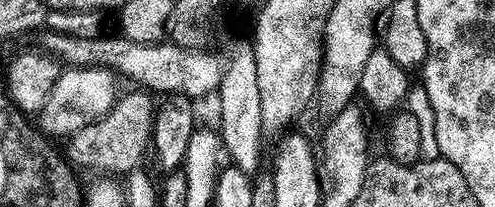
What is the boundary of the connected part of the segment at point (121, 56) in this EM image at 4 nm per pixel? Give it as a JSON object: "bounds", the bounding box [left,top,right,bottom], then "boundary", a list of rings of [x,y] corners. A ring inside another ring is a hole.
{"bounds":[44,31,223,101],"boundary":[[[49,31],[46,34],[44,50],[55,57],[59,57],[62,64],[69,67],[108,67],[110,71],[118,76],[126,75],[129,79],[134,79],[138,88],[144,89],[150,93],[165,91],[169,95],[185,95],[188,99],[200,101],[204,95],[212,96],[217,88],[221,86],[221,77],[223,74],[223,59],[211,52],[209,49],[190,49],[188,47],[178,47],[175,43],[162,41],[156,43],[136,43],[130,39],[114,33],[110,39],[101,39],[102,37],[90,37],[88,35],[64,35],[62,31]]]}

